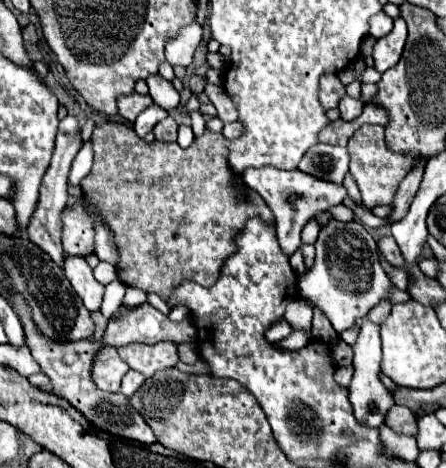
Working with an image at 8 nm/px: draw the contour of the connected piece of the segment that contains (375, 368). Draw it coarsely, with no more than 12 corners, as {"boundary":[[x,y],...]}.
{"boundary":[[363,319],[353,349],[349,401],[379,427],[395,405],[381,381],[379,325]]}

